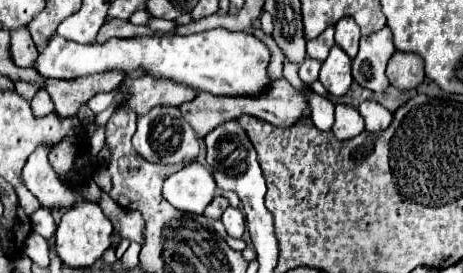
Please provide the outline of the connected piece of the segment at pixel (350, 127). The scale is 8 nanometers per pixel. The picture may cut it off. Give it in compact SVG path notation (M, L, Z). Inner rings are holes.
M339 104L335 106L335 124L331 128L337 140L349 140L363 132L363 120L357 108Z

